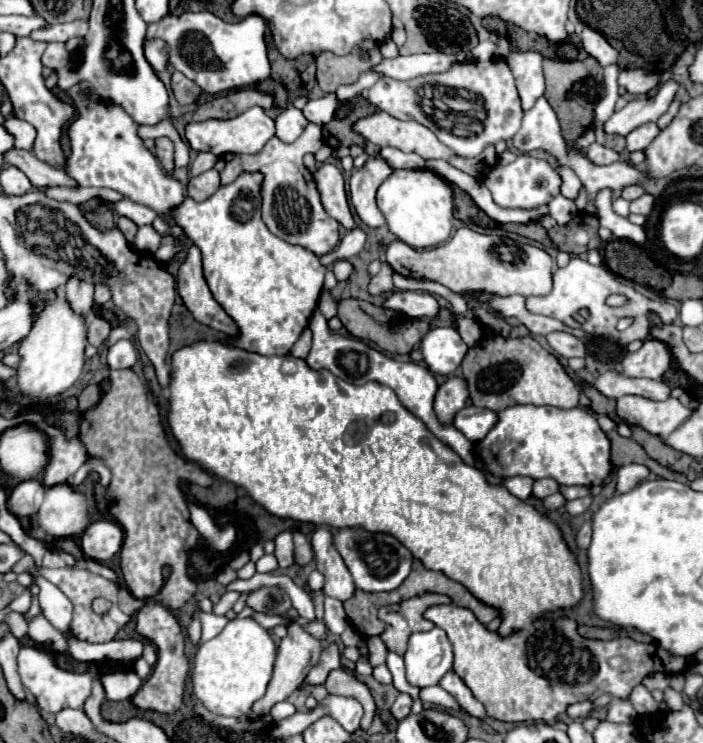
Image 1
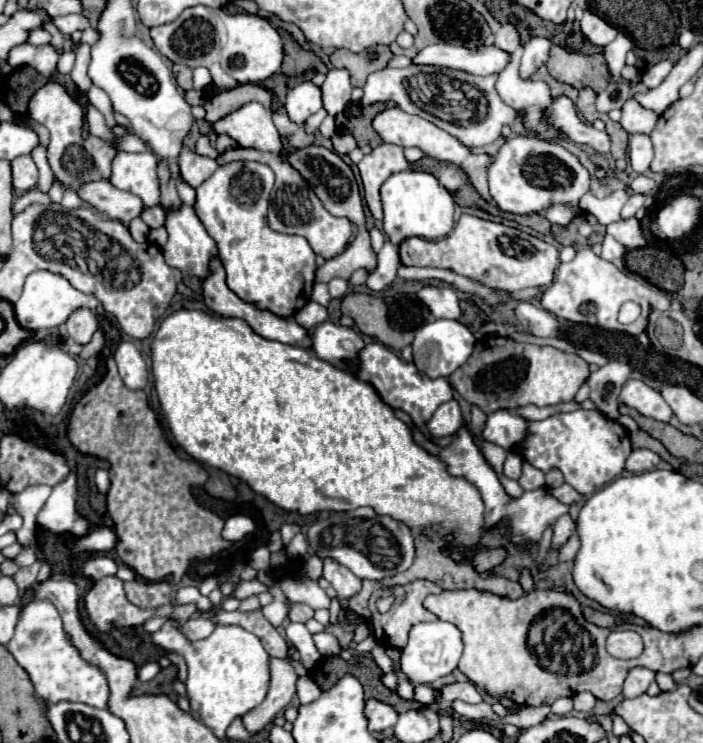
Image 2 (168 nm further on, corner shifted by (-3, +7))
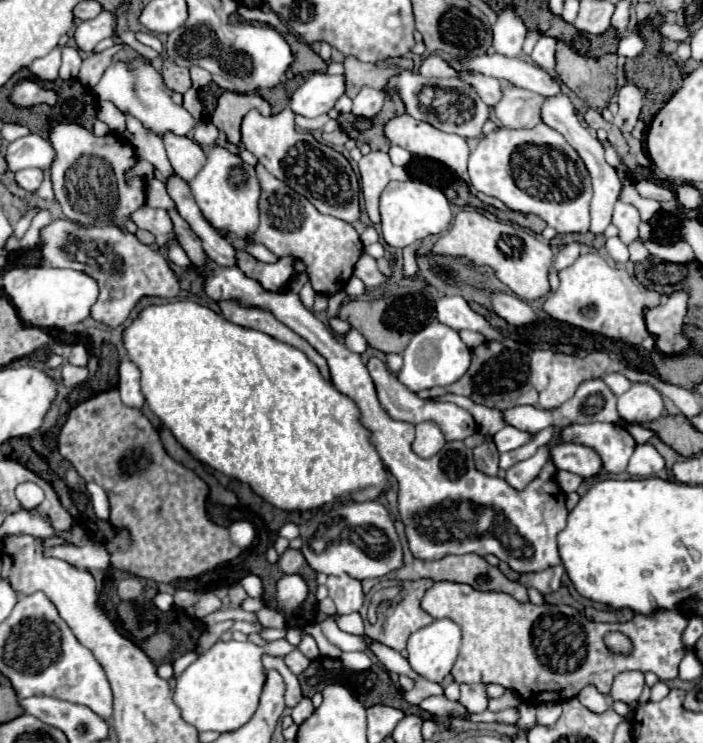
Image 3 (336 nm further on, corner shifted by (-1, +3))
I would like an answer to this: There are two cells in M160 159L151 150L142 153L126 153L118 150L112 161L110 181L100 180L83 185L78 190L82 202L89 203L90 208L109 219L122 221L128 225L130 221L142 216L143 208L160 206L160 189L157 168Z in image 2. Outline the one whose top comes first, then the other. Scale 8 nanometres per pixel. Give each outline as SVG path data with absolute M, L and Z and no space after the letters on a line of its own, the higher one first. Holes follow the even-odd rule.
M118 150L112 161L110 182L117 189L136 195L143 205L160 206L160 189L157 168L160 159L151 150L126 153Z
M100 180L83 185L78 190L82 202L89 203L90 208L109 219L122 221L128 225L130 221L142 216L142 201L136 195L117 189L110 181Z

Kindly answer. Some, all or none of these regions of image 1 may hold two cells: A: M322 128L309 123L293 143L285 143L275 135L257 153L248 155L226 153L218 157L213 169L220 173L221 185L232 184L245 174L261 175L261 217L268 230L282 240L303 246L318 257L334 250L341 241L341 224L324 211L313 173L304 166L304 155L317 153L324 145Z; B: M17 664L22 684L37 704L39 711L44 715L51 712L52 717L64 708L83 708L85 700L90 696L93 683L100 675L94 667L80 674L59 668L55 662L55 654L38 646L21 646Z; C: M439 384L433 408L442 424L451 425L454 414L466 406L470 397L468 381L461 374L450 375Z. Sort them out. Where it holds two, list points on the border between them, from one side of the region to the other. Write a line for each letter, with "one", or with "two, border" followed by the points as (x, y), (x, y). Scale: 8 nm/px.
A: one
B: one
C: one

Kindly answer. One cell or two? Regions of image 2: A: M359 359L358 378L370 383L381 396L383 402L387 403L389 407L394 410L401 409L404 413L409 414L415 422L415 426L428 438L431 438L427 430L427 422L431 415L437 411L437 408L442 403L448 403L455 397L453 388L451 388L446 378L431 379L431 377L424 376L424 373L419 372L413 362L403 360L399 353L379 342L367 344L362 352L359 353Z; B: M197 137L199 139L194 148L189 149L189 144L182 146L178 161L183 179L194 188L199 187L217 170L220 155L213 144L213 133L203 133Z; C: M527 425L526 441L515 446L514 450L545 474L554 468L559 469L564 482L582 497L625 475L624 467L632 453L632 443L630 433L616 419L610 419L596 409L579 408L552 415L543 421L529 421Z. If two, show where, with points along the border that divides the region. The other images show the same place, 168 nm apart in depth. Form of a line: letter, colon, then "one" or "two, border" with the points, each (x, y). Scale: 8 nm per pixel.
A: one
B: two, border (194, 147), (198, 154), (210, 156), (217, 160)
C: one

